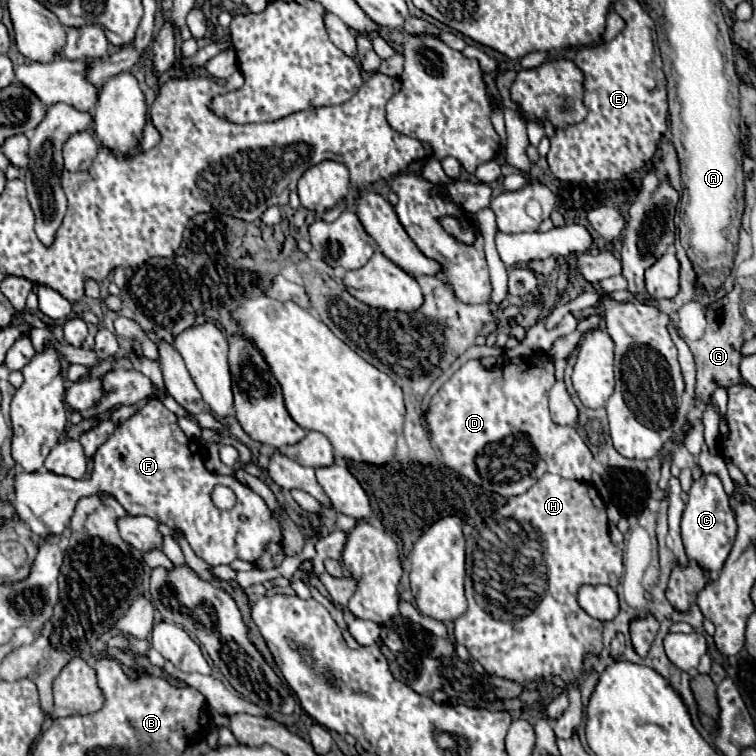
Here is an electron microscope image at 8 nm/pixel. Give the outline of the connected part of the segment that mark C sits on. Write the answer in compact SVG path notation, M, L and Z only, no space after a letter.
M714 473L702 475L698 481L692 483L690 499L682 515L682 541L690 563L700 565L708 573L718 573L734 545L734 537L736 537L736 519L720 477Z

